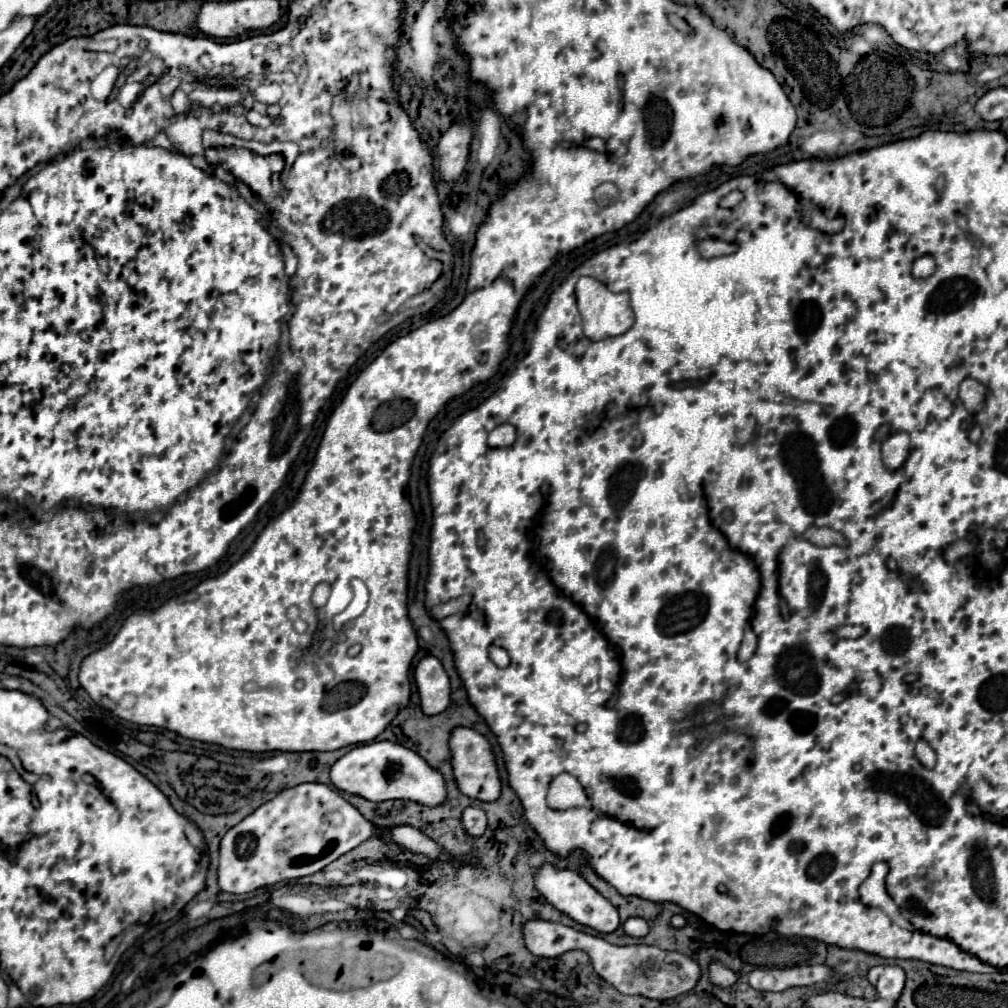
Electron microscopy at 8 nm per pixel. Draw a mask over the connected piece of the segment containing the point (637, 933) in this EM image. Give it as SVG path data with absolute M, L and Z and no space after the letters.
M628 918L628 920L624 922L624 932L626 932L628 936L640 938L640 936L646 936L646 934L648 934L648 924L646 924L646 920L642 920L642 918Z

